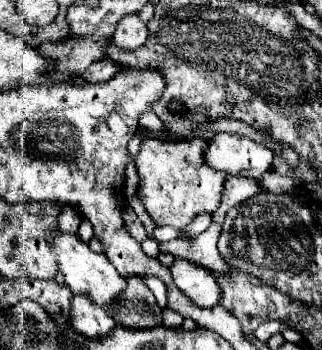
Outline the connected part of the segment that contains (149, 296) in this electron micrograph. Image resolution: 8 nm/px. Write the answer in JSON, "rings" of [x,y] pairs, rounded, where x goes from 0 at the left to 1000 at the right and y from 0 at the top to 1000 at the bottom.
{"rings":[[[398,789],[391,857],[379,857],[379,926],[398,937],[478,937],[503,926],[503,880],[484,869],[478,840],[429,789]]]}

